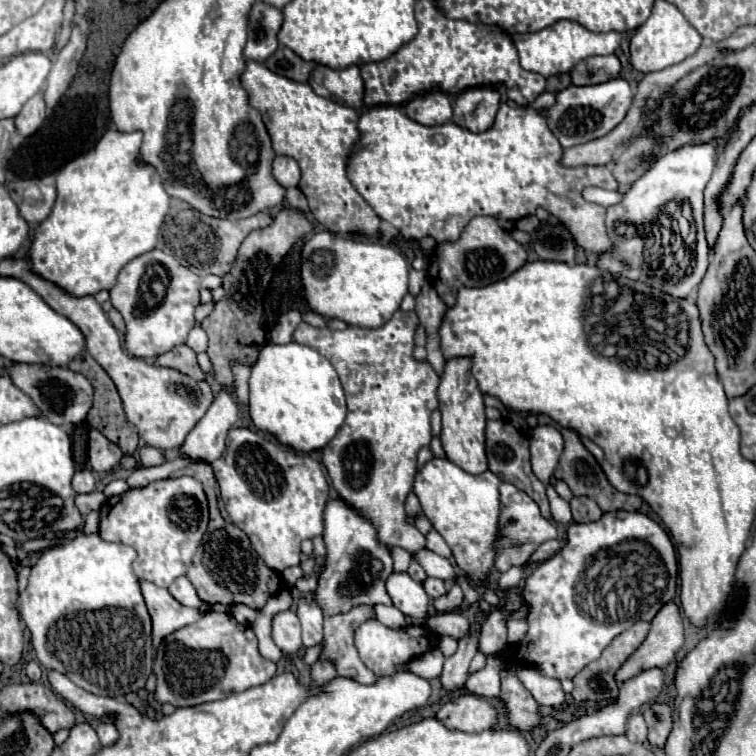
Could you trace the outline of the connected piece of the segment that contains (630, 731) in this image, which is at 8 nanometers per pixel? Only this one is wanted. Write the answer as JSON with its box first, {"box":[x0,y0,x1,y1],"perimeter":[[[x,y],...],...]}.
{"box":[627,714,647,742],"perimeter":[[[633,714],[627,724],[627,738],[631,742],[645,742],[647,740],[647,726],[641,714]]]}

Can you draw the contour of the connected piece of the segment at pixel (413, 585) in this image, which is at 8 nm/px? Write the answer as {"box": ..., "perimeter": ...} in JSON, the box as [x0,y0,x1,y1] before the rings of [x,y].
{"box":[387,572,429,618],"perimeter":[[[393,572],[387,578],[387,594],[391,596],[395,608],[403,614],[423,618],[429,608],[429,596],[423,586],[415,582],[407,572]]]}

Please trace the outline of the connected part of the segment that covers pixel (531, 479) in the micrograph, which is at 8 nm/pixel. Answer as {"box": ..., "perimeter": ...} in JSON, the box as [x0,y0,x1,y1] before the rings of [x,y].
{"box":[485,418,551,520],"perimeter":[[[505,418],[501,420],[487,420],[487,430],[485,430],[485,448],[487,448],[487,460],[489,460],[489,470],[493,474],[499,476],[501,482],[509,482],[513,486],[517,486],[519,490],[523,490],[527,496],[531,496],[541,514],[551,520],[551,510],[549,510],[549,500],[545,494],[545,484],[539,482],[535,478],[535,474],[531,472],[531,464],[529,464],[529,444],[523,442],[523,436],[513,428],[513,424]]]}

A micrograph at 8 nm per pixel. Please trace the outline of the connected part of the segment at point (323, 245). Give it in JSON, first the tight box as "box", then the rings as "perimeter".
{"box":[301,230,409,326],"perimeter":[[[325,230],[313,234],[303,246],[301,280],[307,304],[317,314],[339,318],[351,326],[383,326],[407,294],[407,274],[409,268],[403,256],[377,242],[359,242]]]}

